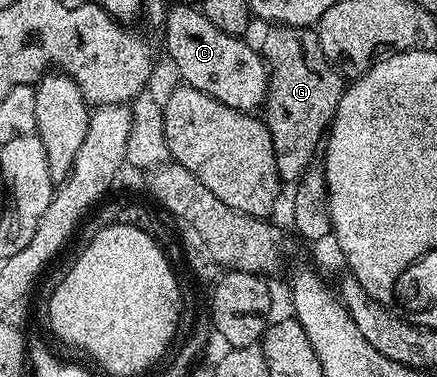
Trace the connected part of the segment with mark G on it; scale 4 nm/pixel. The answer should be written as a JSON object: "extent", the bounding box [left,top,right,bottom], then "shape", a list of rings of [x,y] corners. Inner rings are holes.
{"extent":[262,26,346,185],"shape":[[[273,26],[264,35],[262,54],[269,70],[266,122],[274,141],[274,153],[278,161],[280,178],[285,184],[292,185],[302,177],[304,171],[313,166],[315,159],[312,158],[315,155],[317,158],[318,148],[326,132],[331,128],[332,118],[336,115],[338,105],[344,96],[346,79],[333,64],[329,63],[326,53],[322,53],[322,45],[312,27]]]}

